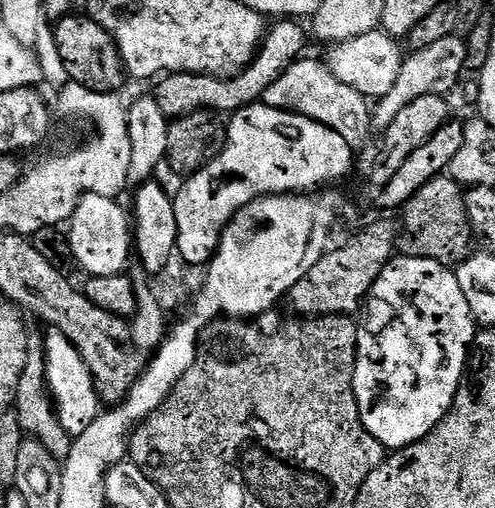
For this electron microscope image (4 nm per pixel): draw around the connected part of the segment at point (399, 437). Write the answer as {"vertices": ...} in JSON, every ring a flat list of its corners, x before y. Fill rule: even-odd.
{"vertices":[[405,254,393,257,382,269,378,281,374,281,372,291,368,295,366,311,367,307,368,316,365,317,364,323,362,319,362,325,356,328,358,349,356,350,356,368,352,378,352,388,354,389,354,397,358,405,360,420,364,428,386,449,408,447,411,443,416,443,422,437,429,435,444,420,444,414,451,407,452,402,456,400,456,391,466,378,466,368,470,358,469,351,476,338,478,324,470,313,470,305,466,305,466,293,462,293,462,285,458,285,458,277,453,268,444,267,438,261,419,259,418,257,410,257]]}

